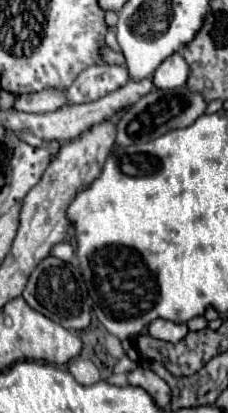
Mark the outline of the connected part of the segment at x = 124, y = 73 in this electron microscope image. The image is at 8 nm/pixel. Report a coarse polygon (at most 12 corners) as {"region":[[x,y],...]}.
{"region":[[91,65],[67,89],[69,103],[95,101],[129,81],[127,67]]}

